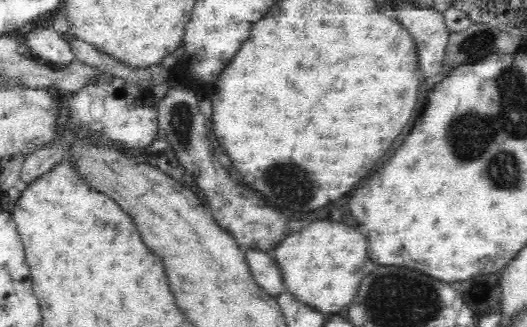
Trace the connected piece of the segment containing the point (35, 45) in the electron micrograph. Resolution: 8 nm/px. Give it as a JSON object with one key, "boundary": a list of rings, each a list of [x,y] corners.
{"boundary":[[[46,28],[29,32],[26,35],[26,44],[32,57],[45,59],[48,64],[70,65],[76,60],[70,44],[53,28]]]}

